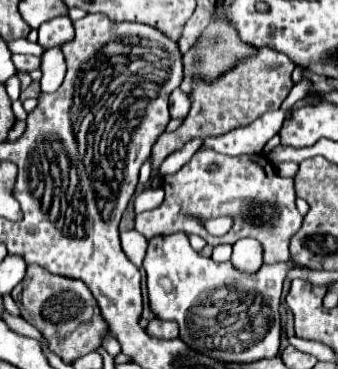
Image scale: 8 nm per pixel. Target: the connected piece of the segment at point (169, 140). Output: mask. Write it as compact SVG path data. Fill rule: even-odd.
M256 47L252 55L240 59L232 69L224 71L214 81L202 81L200 77L194 77L192 91L188 95L192 107L176 131L162 133L156 139L150 153L152 171L156 171L168 155L180 151L188 141L196 137L198 139L216 137L232 129L246 127L266 111L278 109L294 85L292 71L294 71L294 61L290 61L290 57L270 47Z

